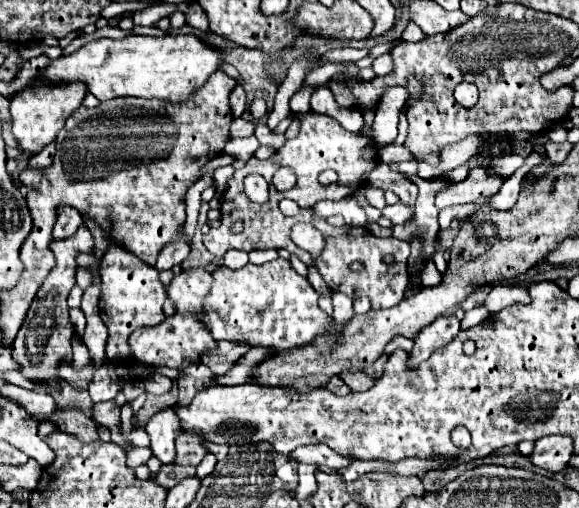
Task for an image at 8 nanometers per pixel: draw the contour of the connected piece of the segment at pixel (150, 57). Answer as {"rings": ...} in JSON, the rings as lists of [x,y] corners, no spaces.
{"rings":[[[129,34],[123,40],[103,38],[79,48],[69,58],[53,60],[39,76],[41,82],[85,82],[101,102],[117,96],[157,98],[173,104],[185,102],[199,90],[211,72],[225,62],[225,50],[211,46],[195,34],[167,34],[161,38]]]}

